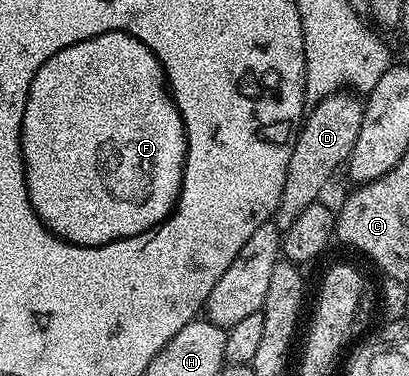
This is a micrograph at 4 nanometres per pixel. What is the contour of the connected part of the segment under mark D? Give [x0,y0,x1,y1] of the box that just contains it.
[276,92,363,232]

